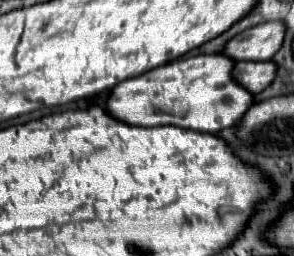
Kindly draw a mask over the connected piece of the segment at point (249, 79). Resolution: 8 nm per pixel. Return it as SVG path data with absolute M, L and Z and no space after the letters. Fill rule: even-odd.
M272 60L238 62L234 68L234 78L252 94L260 94L276 78L276 64L272 64Z

